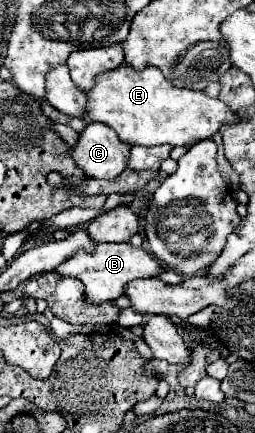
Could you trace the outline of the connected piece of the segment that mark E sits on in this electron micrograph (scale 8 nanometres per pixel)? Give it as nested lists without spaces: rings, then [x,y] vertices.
[[[119,66],[113,72],[105,72],[105,76],[97,78],[97,88],[93,88],[93,92],[87,92],[89,96],[89,120],[93,122],[103,122],[109,128],[113,128],[117,132],[117,136],[121,138],[121,142],[125,144],[139,144],[139,146],[159,146],[159,144],[169,144],[169,146],[183,146],[183,148],[191,148],[193,144],[201,142],[201,140],[209,140],[213,138],[223,124],[235,124],[239,122],[239,116],[219,98],[211,98],[203,92],[195,92],[195,90],[181,90],[181,88],[173,88],[165,76],[161,74],[159,68],[145,68],[143,72],[133,72],[133,68],[129,66]]]

